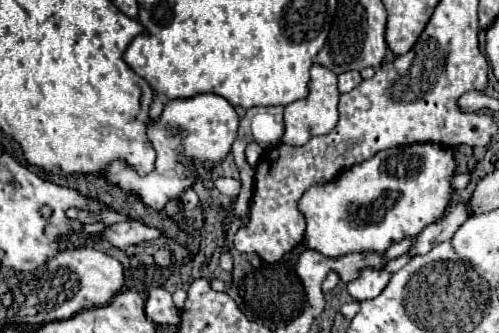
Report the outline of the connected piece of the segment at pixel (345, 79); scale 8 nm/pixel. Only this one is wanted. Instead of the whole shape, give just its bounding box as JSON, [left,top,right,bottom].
[338,72,362,94]

